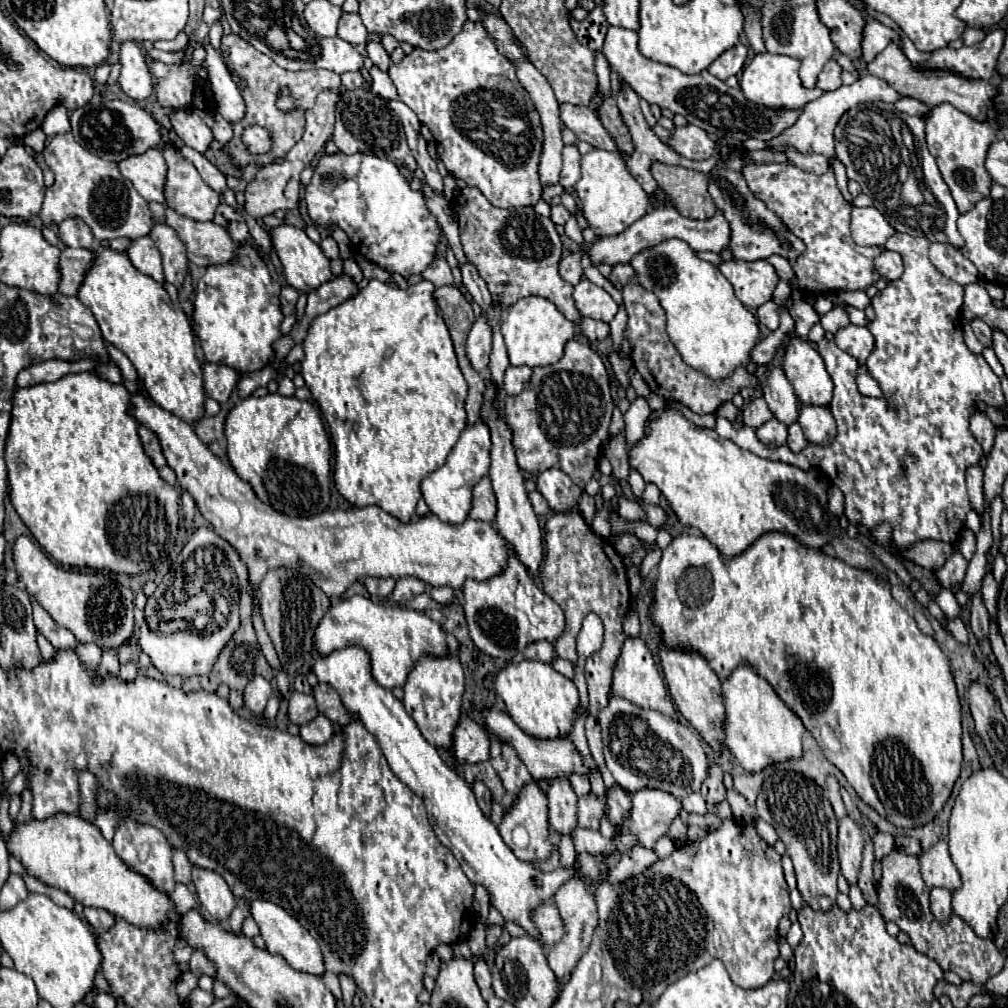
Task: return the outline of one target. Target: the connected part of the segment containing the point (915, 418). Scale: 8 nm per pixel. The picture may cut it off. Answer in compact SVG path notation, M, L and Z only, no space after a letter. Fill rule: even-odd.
M900 232L890 236L890 240L884 244L886 250L898 252L902 256L904 274L872 298L876 318L868 322L868 330L874 336L874 350L864 364L880 384L882 398L864 398L862 394L858 394L854 382L858 360L854 356L842 352L834 342L826 338L816 344L834 382L830 412L836 420L838 434L830 444L808 444L800 452L792 452L788 446L772 448L758 440L754 428L742 426L736 432L726 418L716 420L716 432L722 438L736 442L744 450L750 450L768 460L780 460L798 466L802 470L818 468L826 476L826 480L828 476L832 476L832 484L838 486L844 494L844 514L848 522L872 528L874 520L890 520L894 528L892 544L896 548L910 546L918 540L958 540L966 522L966 514L972 510L966 490L966 470L970 466L976 466L984 456L982 446L976 442L968 428L968 420L974 412L978 412L978 402L1004 412L1004 394L998 376L982 356L974 356L964 344L960 322L964 288L942 276L930 264L928 246L930 242L926 238Z

